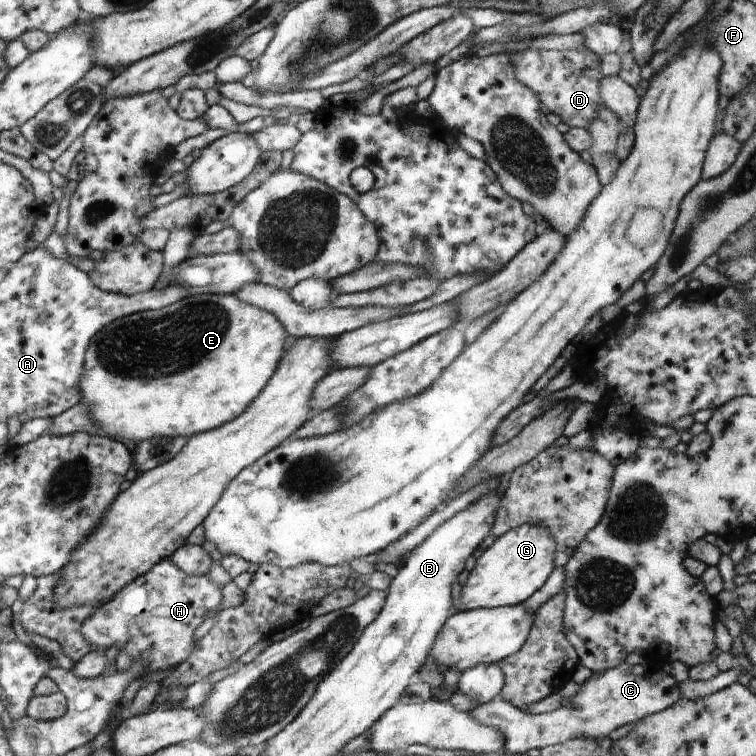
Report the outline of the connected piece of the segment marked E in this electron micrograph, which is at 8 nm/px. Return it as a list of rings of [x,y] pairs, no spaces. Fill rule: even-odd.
[[[197,294],[161,309],[147,310],[114,320],[113,323],[106,326],[106,332],[102,332],[102,336],[98,336],[98,340],[94,340],[94,348],[90,348],[90,360],[86,360],[86,372],[90,372],[90,380],[86,380],[86,402],[82,400],[82,404],[88,408],[92,420],[98,424],[98,428],[102,428],[101,434],[122,444],[128,442],[128,444],[138,446],[144,440],[156,437],[176,438],[176,436],[181,436],[189,439],[191,436],[208,432],[234,420],[248,408],[252,400],[267,386],[272,374],[276,372],[288,337],[286,329],[273,314],[258,306],[244,304],[233,294]]]

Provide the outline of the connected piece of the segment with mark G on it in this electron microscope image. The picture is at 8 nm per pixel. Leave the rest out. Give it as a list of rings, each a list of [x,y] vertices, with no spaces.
[[[522,524],[499,536],[482,552],[468,579],[462,584],[460,610],[502,608],[518,606],[544,586],[554,567],[554,554],[558,546],[544,526]]]

